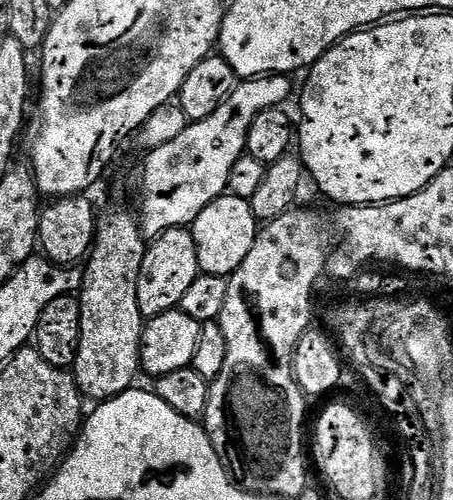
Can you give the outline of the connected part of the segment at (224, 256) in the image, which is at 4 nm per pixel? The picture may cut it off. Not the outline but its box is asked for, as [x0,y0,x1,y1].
[189,196,257,280]

